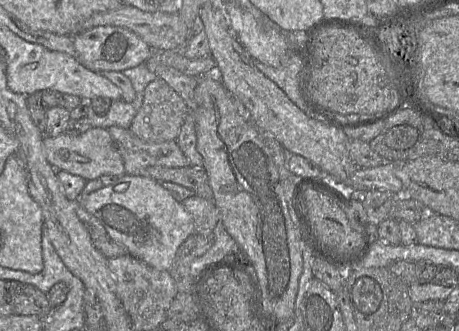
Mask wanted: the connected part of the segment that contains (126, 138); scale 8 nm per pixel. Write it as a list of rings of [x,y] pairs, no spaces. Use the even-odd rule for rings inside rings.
[[[111,126],[107,130],[122,156],[125,173],[128,175],[146,176],[146,168],[150,166],[190,167],[176,141],[144,141],[129,128],[119,126]]]

